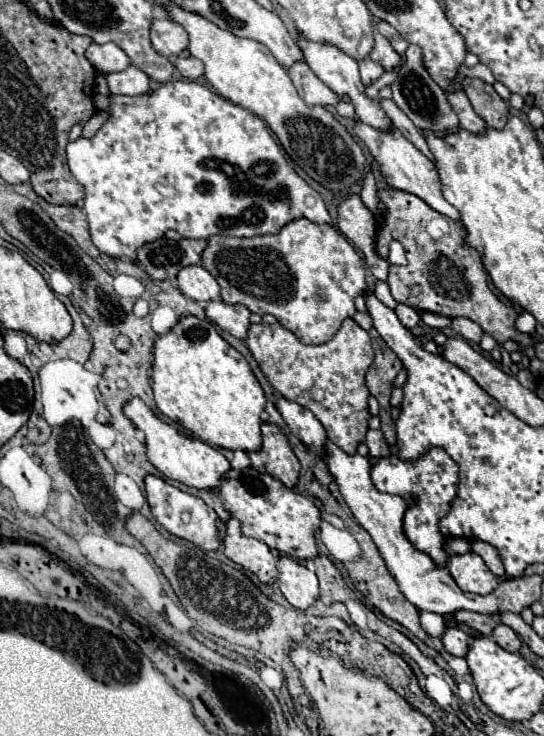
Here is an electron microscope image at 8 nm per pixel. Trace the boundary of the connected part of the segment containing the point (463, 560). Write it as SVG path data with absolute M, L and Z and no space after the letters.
M473 552L455 554L449 562L449 574L461 590L481 596L493 592L499 584L499 578L485 566L483 558Z

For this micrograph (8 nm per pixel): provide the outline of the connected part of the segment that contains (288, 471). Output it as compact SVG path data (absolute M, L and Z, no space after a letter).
M263 424L263 446L257 452L251 452L251 464L257 472L269 474L281 480L287 488L293 488L299 478L301 464L291 450L287 436L275 424Z

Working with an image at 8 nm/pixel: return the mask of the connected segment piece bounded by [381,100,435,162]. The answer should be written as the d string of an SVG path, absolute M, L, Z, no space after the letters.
M381 100L381 106L383 106L383 110L389 114L389 118L393 120L393 126L395 126L419 152L423 152L429 160L435 162L435 158L433 158L433 154L431 154L431 150L429 150L425 138L423 138L421 132L413 126L413 122L397 108L397 104L395 104L393 100Z

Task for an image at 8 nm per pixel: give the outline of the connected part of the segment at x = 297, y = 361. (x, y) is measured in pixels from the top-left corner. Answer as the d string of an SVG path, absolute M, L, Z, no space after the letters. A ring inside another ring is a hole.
M345 318L337 334L317 346L299 342L297 336L281 324L253 324L249 326L245 342L273 390L309 408L323 424L327 438L347 454L355 454L357 444L365 442L365 432L369 430L367 422L371 418L367 406L369 390L365 386L365 372L373 362L369 334L355 324L353 318Z

